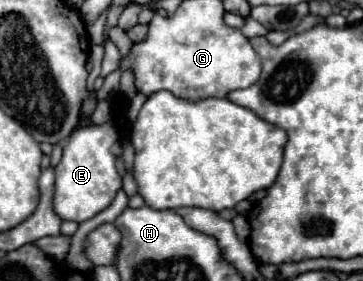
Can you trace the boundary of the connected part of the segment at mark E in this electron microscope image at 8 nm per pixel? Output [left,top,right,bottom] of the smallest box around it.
[53,122,123,224]

